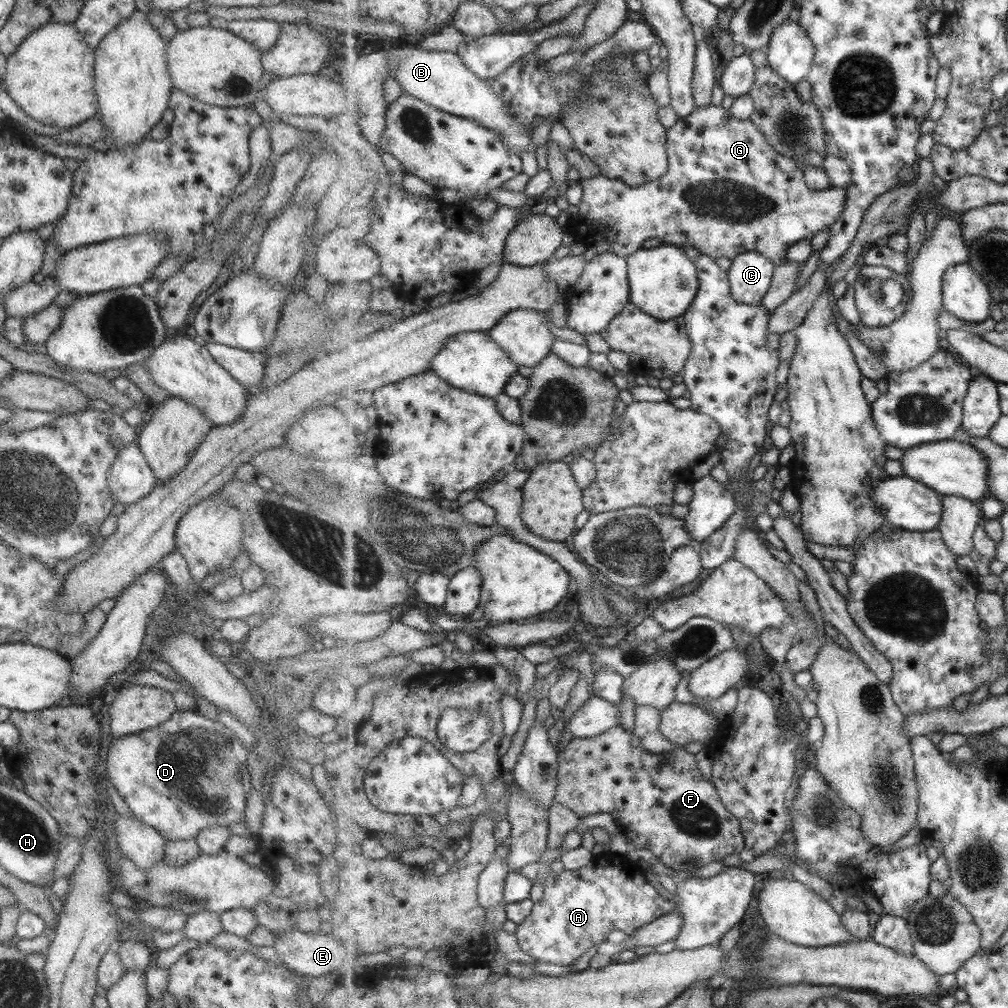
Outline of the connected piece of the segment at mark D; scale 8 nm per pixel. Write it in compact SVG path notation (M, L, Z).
M176 710L165 722L158 724L156 727L145 729L141 732L128 734L111 740L108 753L105 756L105 770L108 776L109 784L116 788L117 793L127 803L128 810L132 817L141 820L141 822L151 826L159 832L161 837L167 840L187 840L194 839L201 829L217 826L228 827L231 824L243 819L245 811L245 801L247 793L252 788L249 783L249 771L247 770L248 749L241 744L237 737L218 721L209 719L199 713L199 710Z

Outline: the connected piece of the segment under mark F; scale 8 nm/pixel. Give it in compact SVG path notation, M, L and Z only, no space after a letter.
M620 725L611 728L611 731L607 731L603 734L599 734L591 738L579 738L574 737L570 743L559 753L559 785L557 785L557 803L561 803L569 807L577 817L585 819L591 816L591 814L611 814L615 818L618 824L617 829L627 834L630 840L633 840L633 845L636 848L647 848L652 854L665 866L671 868L675 872L681 874L681 872L687 872L687 874L695 874L699 872L703 866L707 866L708 862L720 861L729 856L729 854L735 854L735 852L743 852L745 848L745 835L741 825L741 822L729 812L729 809L725 806L724 801L721 800L715 786L703 778L701 770L699 770L699 762L695 758L695 754L686 752L684 748L675 748L671 752L661 752L655 754L655 752L645 750L641 746L641 738L632 731L627 731Z

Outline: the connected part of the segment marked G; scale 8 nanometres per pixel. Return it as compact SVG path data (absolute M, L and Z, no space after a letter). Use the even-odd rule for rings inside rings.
M721 105L698 106L698 110L688 115L687 118L679 118L676 124L668 130L668 156L670 167L666 175L635 188L629 187L629 184L626 184L625 181L613 180L603 174L580 180L584 196L578 206L577 214L570 216L569 226L566 230L573 235L575 242L585 244L587 248L595 249L596 255L605 254L605 252L615 252L621 256L628 257L633 252L643 248L647 238L659 238L662 243L676 245L681 249L683 246L693 246L693 248L700 250L702 254L713 257L713 260L723 258L723 256L733 260L740 254L745 254L745 252L757 251L765 255L776 266L779 266L791 261L787 258L787 251L789 251L790 245L797 244L801 240L811 240L821 230L830 228L833 222L845 212L845 203L848 202L846 200L848 198L846 188L832 187L823 191L811 189L805 179L804 171L799 170L799 166L795 164L793 158L787 158L777 152L773 148L773 144L769 144L769 140L765 138L764 134L757 129L757 126L751 120L738 120L732 116L729 109L725 110Z

